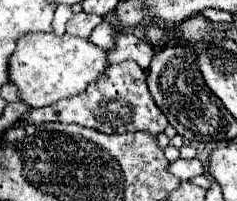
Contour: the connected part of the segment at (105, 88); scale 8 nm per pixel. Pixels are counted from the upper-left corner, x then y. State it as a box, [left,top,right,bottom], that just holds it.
[20,61,168,133]

